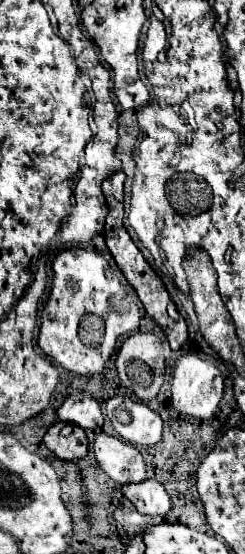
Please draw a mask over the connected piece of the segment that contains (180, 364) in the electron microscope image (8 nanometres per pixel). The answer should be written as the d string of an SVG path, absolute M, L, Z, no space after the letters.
M183 354L175 360L171 404L177 412L193 418L211 418L217 410L221 396L223 396L223 376L215 364L205 362L193 354Z

